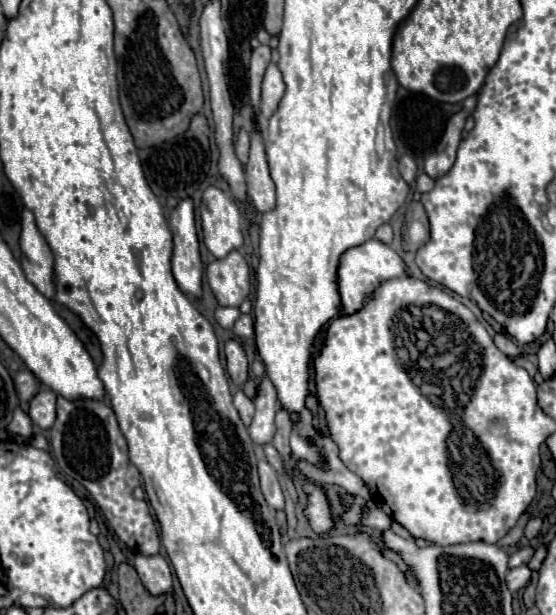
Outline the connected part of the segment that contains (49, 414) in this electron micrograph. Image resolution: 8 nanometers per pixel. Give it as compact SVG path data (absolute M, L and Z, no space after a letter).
M41 390L35 394L35 398L31 400L31 408L29 408L29 416L31 420L41 428L47 430L53 426L55 416L57 416L57 394L53 390Z

